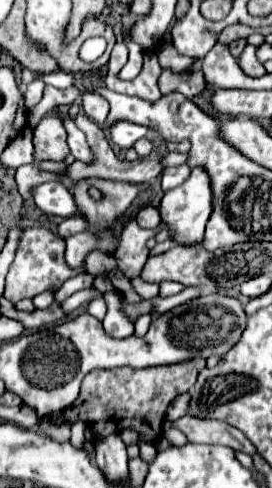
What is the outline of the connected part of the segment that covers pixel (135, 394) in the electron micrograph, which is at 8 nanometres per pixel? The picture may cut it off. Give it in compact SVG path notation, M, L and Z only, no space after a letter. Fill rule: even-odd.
M194 358L194 360L184 360L178 364L140 368L140 370L134 370L130 366L110 368L110 370L94 370L84 378L78 402L74 402L74 406L66 408L66 422L56 426L46 420L40 420L40 426L46 436L50 436L58 442L66 442L70 438L70 426L76 420L88 422L96 434L96 440L108 436L110 432L118 434L124 428L134 428L146 440L156 442L162 434L166 406L178 394L188 392L188 388L194 384L194 378L198 376L198 372L204 366L206 366L204 358Z

